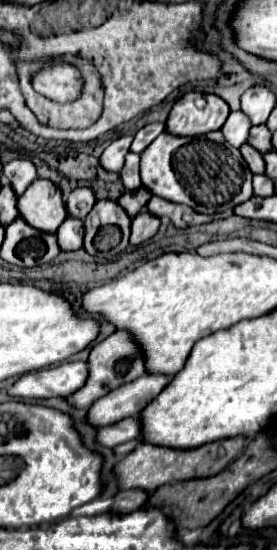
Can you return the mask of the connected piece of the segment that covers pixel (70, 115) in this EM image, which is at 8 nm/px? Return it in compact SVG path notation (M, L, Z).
M18 60L16 62L16 70L18 70L18 78L20 78L20 90L24 94L24 100L28 104L28 108L38 116L40 122L48 124L48 126L56 126L56 128L86 128L86 126L92 126L100 116L102 116L102 104L104 104L104 86L102 86L102 78L98 72L94 72L90 78L88 78L88 84L84 88L84 94L82 98L78 98L76 102L72 104L58 104L42 94L38 94L30 80L32 80L32 74L38 70L38 62L32 62L32 60Z

